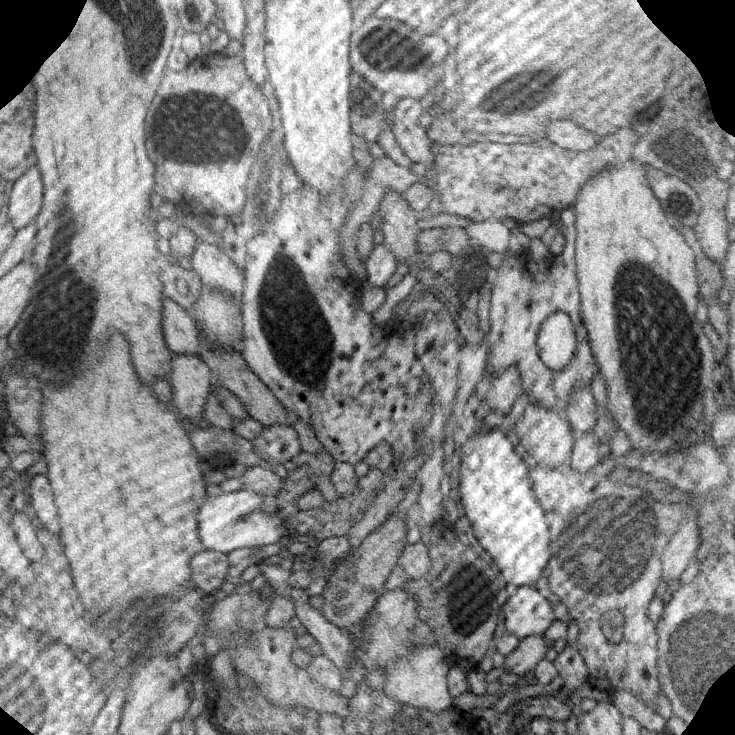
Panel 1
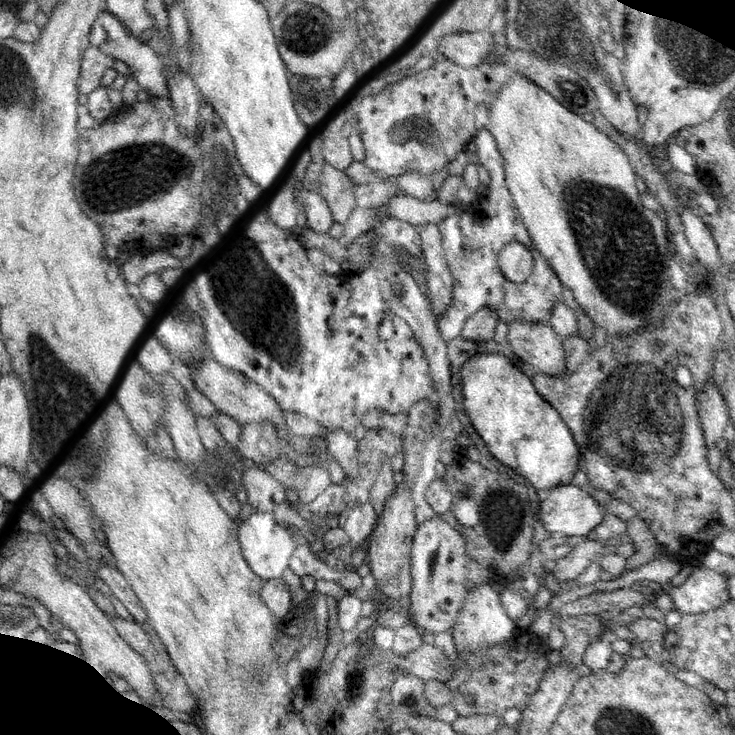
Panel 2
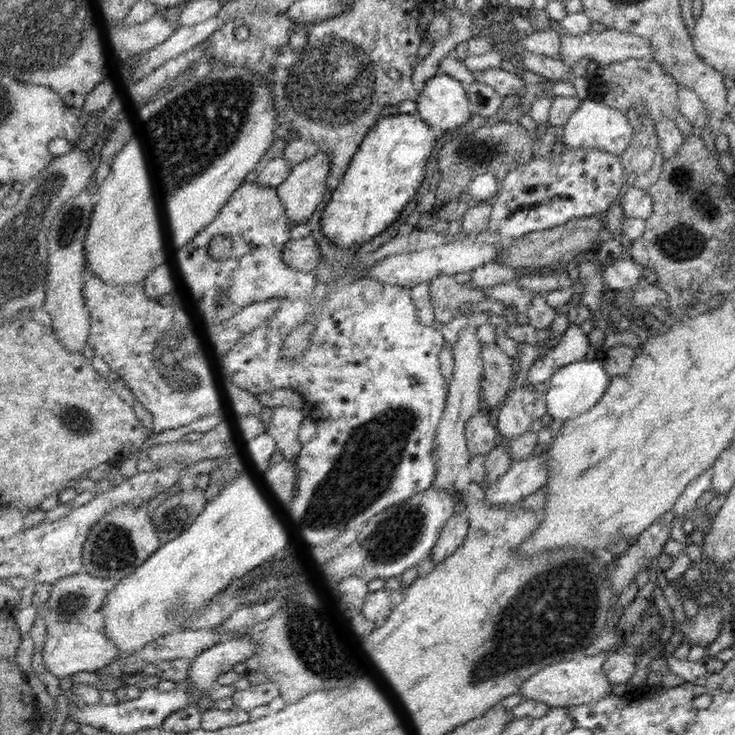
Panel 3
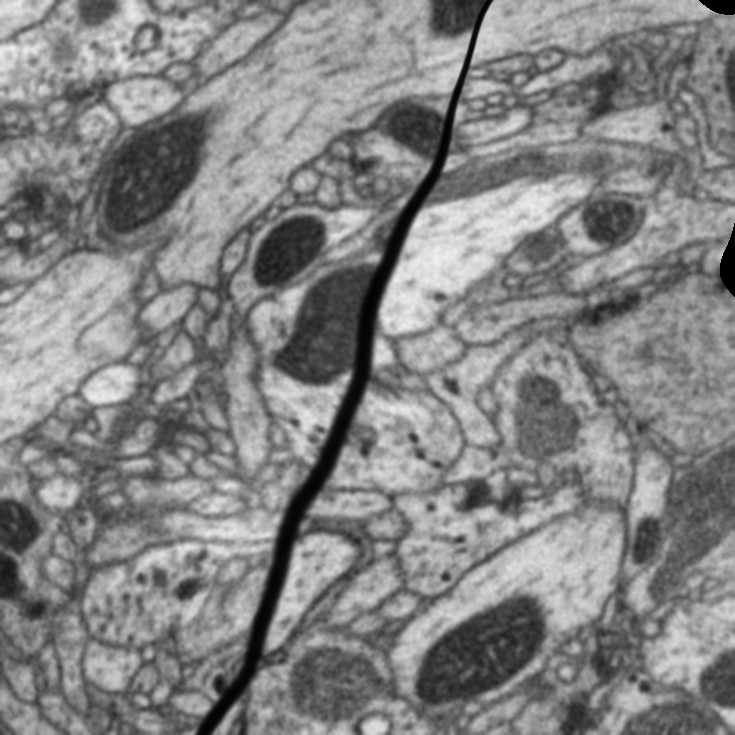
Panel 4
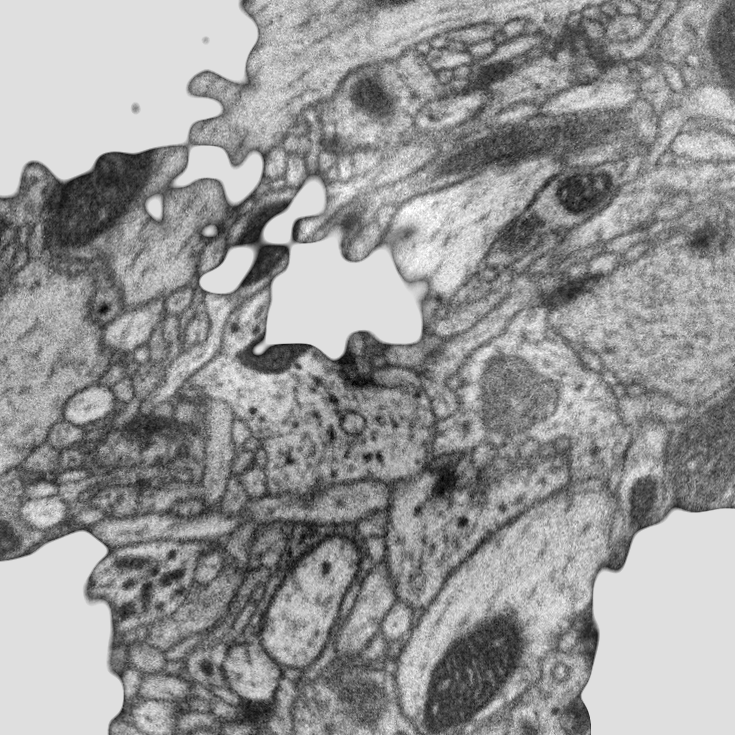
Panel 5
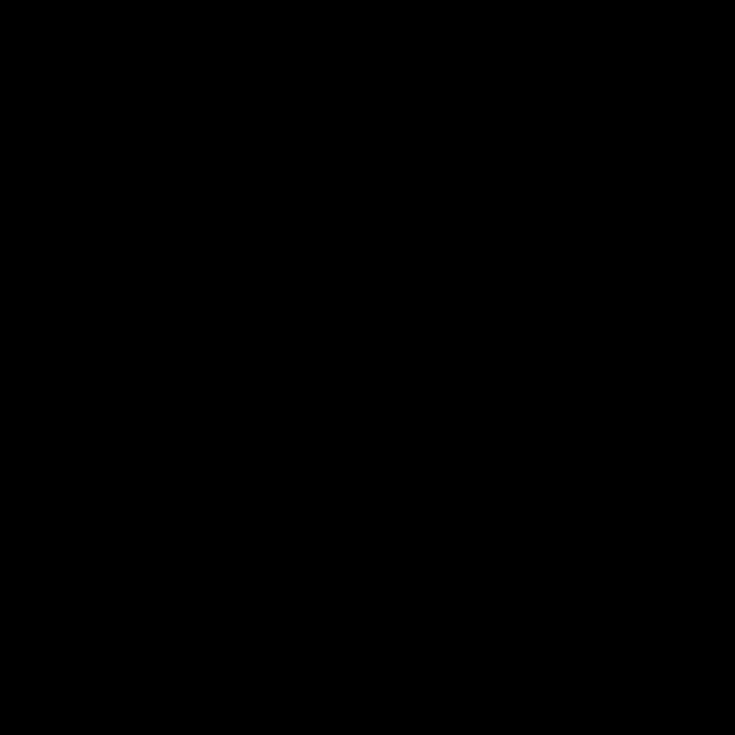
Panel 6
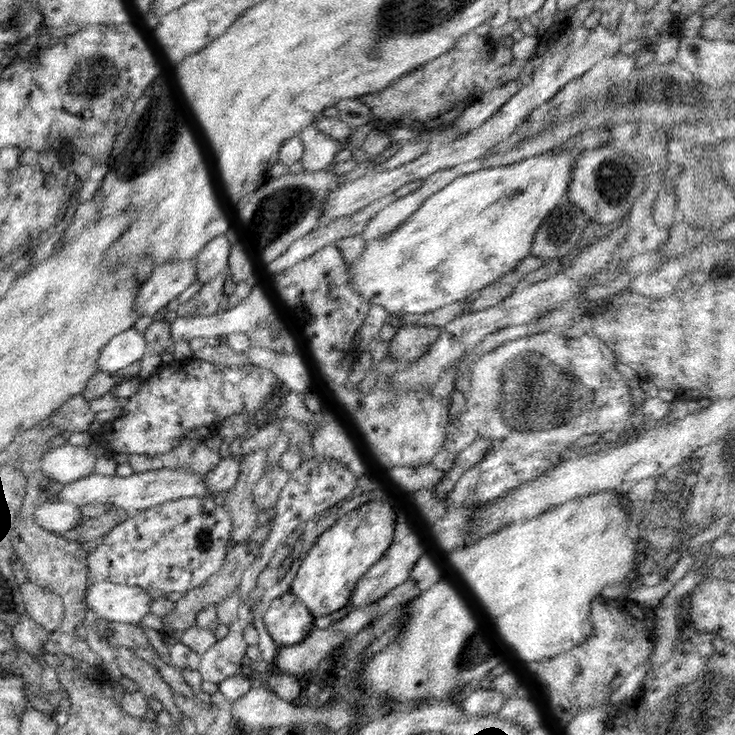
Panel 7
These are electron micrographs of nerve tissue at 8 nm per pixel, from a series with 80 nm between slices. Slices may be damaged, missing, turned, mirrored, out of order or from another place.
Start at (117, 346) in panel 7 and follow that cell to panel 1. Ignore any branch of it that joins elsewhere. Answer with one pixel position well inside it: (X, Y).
(232, 521)

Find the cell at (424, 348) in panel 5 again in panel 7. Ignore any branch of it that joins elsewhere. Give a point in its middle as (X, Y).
(409, 343)

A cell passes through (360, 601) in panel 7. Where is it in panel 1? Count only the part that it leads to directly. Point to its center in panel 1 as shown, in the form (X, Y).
(547, 436)

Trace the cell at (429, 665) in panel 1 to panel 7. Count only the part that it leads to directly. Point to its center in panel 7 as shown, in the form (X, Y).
(112, 602)

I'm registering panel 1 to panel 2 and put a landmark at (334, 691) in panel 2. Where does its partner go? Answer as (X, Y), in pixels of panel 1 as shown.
(225, 679)

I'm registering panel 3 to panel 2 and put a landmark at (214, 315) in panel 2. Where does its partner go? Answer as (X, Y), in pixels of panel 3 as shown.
(394, 498)

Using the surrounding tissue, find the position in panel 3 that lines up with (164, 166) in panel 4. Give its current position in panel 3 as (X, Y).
(545, 617)

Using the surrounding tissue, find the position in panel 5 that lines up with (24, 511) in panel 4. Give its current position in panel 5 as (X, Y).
(15, 528)

